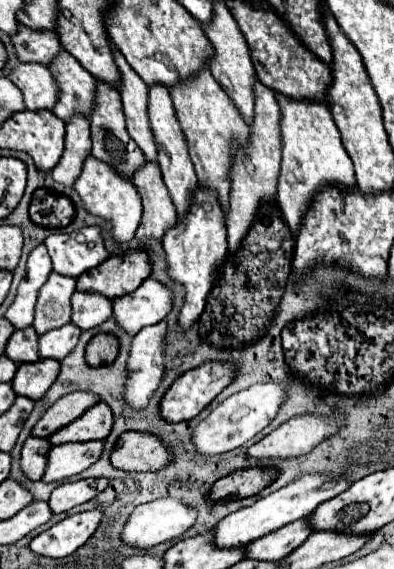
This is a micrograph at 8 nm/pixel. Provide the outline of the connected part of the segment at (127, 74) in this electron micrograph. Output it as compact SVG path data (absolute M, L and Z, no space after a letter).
M109 40L109 44L113 50L115 64L121 72L119 94L121 94L121 104L123 104L123 112L127 118L129 136L143 150L143 154L145 154L145 158L149 158L149 162L157 162L157 146L155 146L155 138L153 138L149 122L147 122L147 84L127 64L123 54L113 46L111 40Z

